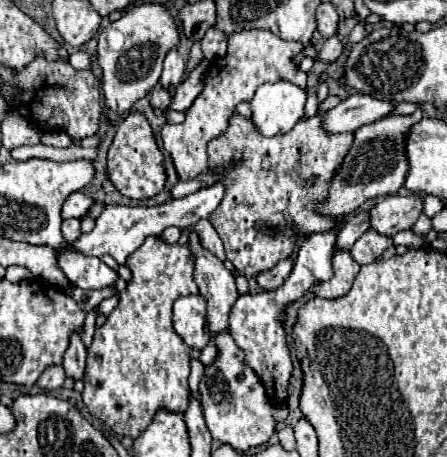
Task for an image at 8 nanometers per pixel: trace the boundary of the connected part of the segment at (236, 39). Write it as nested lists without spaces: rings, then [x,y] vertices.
[[[247,29],[233,33],[227,39],[227,55],[217,61],[217,69],[209,69],[205,77],[205,87],[187,109],[185,121],[179,125],[165,125],[161,129],[163,147],[169,151],[175,171],[181,181],[189,181],[207,173],[207,145],[211,139],[221,137],[227,131],[229,119],[235,115],[235,109],[241,101],[251,101],[255,89],[267,81],[289,81],[299,87],[305,87],[307,73],[293,63],[293,55],[305,49],[303,43],[283,41],[265,29]]]

